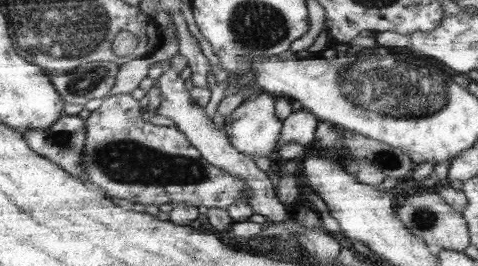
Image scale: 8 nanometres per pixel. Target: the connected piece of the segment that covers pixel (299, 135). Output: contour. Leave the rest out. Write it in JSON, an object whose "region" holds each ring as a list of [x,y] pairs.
{"region":[[[301,107],[294,111],[289,118],[284,120],[281,144],[298,144],[309,150],[317,136],[319,122],[319,118],[307,108]]]}

